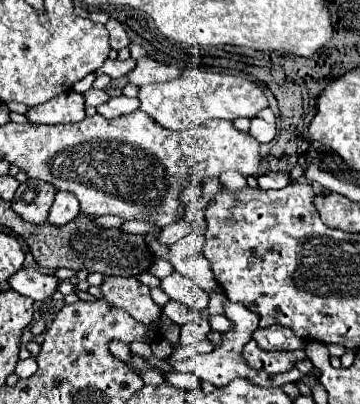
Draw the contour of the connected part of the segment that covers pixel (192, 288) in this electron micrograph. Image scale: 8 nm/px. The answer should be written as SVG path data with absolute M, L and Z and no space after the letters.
M176 271L170 273L168 277L164 277L160 281L160 287L168 293L170 299L174 299L178 303L184 303L186 307L202 311L208 305L208 295L192 279L184 277Z

